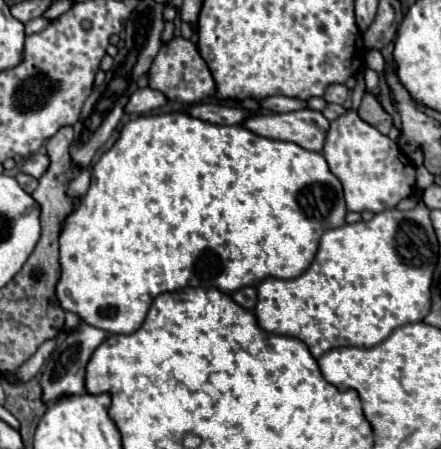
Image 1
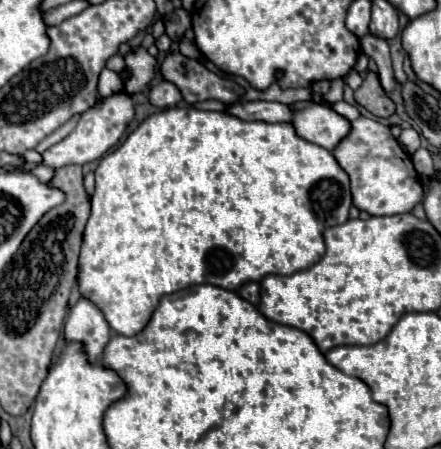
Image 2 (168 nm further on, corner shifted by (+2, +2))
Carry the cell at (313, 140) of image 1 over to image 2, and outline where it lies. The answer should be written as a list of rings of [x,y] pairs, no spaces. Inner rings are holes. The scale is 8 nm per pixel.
[[[320,102],[294,110],[290,124],[300,138],[326,150],[334,150],[336,144],[350,132],[350,122]]]

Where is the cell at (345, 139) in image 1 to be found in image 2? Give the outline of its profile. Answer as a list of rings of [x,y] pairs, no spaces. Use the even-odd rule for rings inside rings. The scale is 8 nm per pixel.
[[[356,118],[350,124],[350,132],[348,136],[332,150],[336,162],[340,164],[340,168],[350,176],[350,192],[352,192],[352,204],[358,210],[366,210],[372,216],[386,216],[386,214],[404,214],[404,212],[412,212],[414,204],[418,204],[422,200],[422,184],[418,178],[418,172],[414,170],[414,164],[410,160],[410,156],[398,146],[396,138],[392,136],[390,128],[378,120],[372,118]]]

